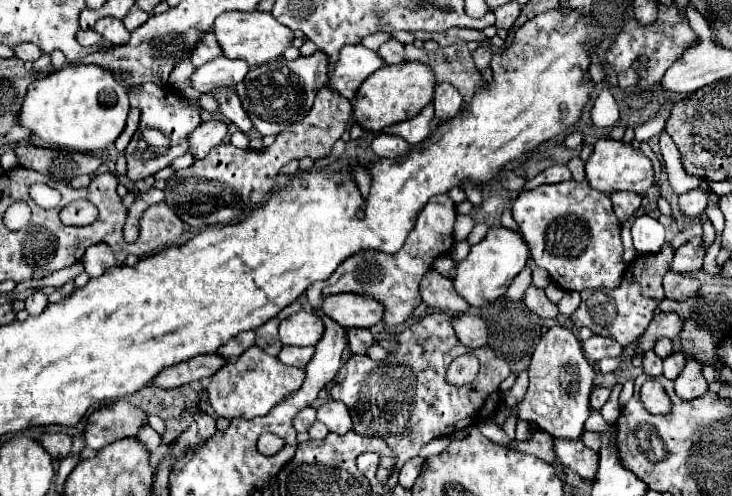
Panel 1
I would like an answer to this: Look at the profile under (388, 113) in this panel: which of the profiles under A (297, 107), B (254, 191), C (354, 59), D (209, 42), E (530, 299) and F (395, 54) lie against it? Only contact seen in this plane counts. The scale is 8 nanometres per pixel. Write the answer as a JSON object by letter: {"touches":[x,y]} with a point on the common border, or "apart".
{"A":"apart","B":{"touches":[352,110]},"C":{"touches":[365,80]},"D":"apart","E":"apart","F":{"touches":[395,64]}}

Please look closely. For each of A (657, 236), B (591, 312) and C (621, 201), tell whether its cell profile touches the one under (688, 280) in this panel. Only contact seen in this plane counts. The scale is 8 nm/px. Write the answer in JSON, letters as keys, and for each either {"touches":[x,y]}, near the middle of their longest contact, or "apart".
{"A":"apart","B":{"touches":[662,285]},"C":"apart"}

